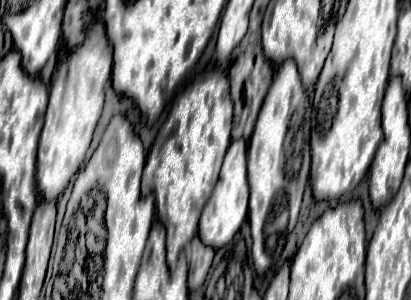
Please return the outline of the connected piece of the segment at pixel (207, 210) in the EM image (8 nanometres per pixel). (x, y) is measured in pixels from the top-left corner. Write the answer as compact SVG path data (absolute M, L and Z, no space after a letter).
M233 140L227 148L223 158L223 166L219 172L219 180L201 212L199 220L199 238L203 244L211 248L227 246L233 236L239 232L241 224L247 218L247 200L249 200L249 186L247 186L247 144L245 140Z

